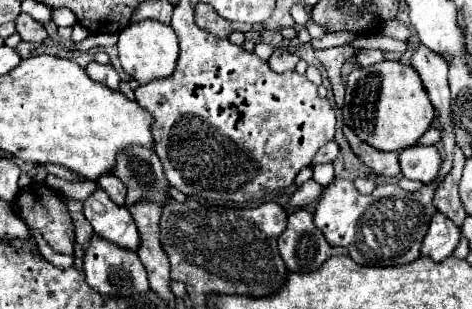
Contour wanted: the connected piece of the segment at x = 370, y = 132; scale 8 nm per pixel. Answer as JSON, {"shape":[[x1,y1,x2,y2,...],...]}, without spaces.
{"shape":[[398,61,354,69,346,83,346,103,342,107,344,123,368,145,380,151,400,151,414,145,434,121,434,107,418,79,418,73]]}

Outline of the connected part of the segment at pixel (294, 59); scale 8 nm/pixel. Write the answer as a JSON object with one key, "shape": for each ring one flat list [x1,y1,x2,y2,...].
{"shape":[[274,49,272,55,270,55,270,59,268,59,268,65,270,65,272,71,284,73,284,71,294,69,298,61,300,61,300,57,294,55,292,51,288,51,288,49]]}

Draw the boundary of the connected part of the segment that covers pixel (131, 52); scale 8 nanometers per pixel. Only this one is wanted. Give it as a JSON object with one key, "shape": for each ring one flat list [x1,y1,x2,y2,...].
{"shape":[[158,21,132,23,126,27,126,31,120,33,118,53,120,53,120,63,124,71,132,79,136,79,140,85,144,85,154,79,170,77,174,73,176,61,178,61,178,37,170,25,162,25]]}

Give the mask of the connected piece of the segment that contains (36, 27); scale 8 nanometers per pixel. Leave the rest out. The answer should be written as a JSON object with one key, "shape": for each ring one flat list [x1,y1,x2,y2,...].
{"shape":[[20,13,18,15,16,29,18,29,20,37,24,41,30,41,30,43,44,43,46,37,48,37,46,29,38,21,34,21,30,15,26,15,26,13]]}

